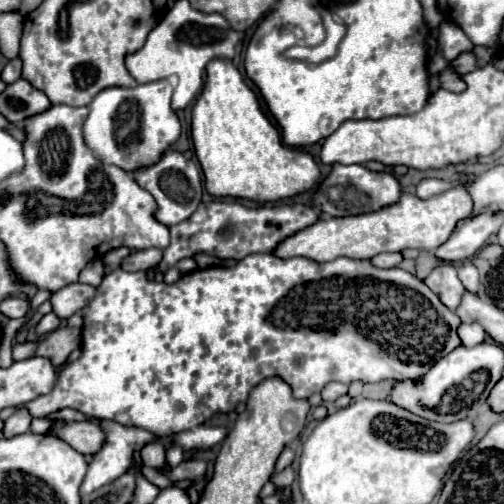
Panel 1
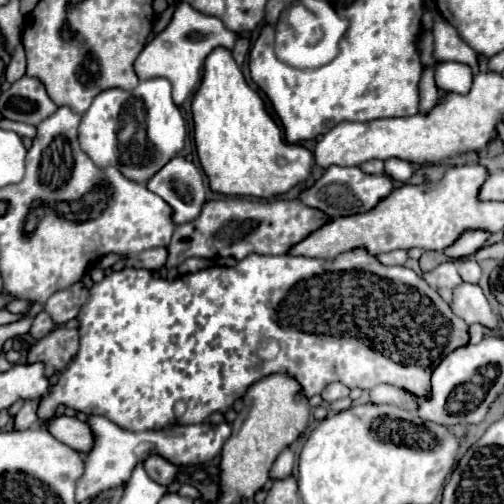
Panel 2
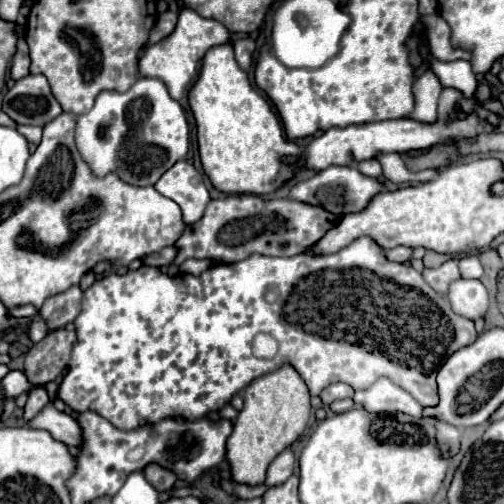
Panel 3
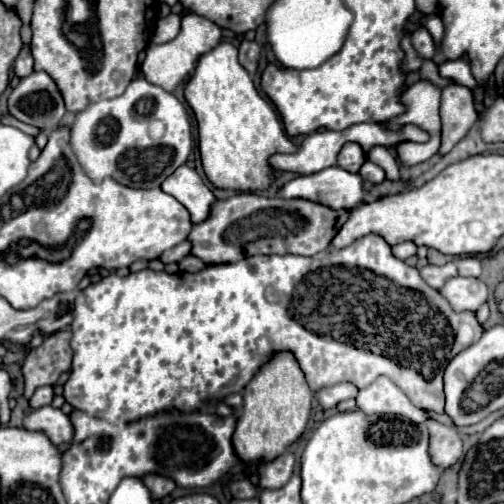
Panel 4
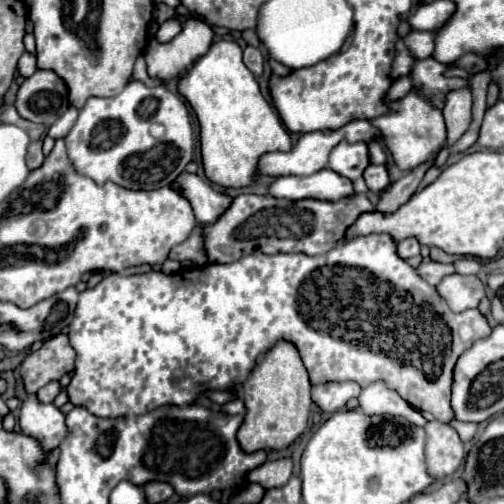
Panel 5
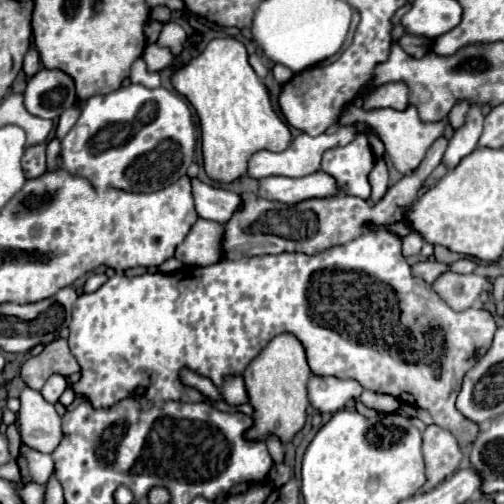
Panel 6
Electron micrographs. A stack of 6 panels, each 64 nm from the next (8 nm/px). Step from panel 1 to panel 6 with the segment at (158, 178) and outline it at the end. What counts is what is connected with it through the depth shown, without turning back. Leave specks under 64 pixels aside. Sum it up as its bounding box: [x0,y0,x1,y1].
[192,178,242,222]

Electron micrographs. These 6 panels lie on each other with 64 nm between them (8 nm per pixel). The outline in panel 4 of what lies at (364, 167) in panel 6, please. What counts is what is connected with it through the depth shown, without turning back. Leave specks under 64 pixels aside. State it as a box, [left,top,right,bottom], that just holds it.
[336,144,366,174]

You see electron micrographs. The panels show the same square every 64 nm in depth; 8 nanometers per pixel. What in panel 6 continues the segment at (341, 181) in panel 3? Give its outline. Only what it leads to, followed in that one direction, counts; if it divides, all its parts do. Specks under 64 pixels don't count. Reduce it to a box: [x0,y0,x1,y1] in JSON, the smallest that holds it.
[256,170,338,204]

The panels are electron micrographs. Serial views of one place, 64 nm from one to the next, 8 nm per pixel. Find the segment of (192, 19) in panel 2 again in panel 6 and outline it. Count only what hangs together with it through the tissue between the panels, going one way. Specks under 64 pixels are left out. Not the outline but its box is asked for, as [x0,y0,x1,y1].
[142,44,178,72]

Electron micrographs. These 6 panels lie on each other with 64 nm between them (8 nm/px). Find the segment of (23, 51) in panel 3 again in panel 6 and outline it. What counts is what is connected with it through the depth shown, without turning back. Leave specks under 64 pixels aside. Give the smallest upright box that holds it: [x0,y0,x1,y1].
[24,48,40,78]

